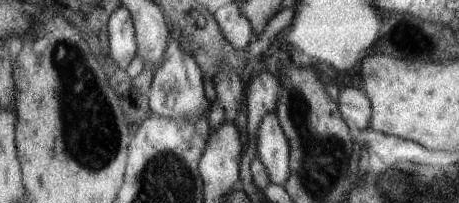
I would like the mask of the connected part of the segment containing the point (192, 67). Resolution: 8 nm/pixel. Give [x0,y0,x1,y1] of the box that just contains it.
[147,35,211,119]

